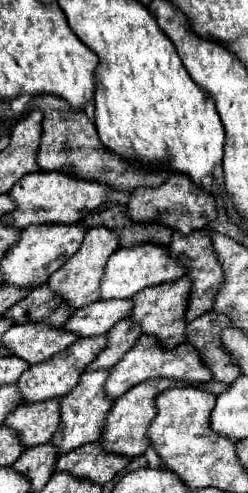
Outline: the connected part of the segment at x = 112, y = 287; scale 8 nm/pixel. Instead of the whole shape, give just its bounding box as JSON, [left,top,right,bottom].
[101,244,185,300]

